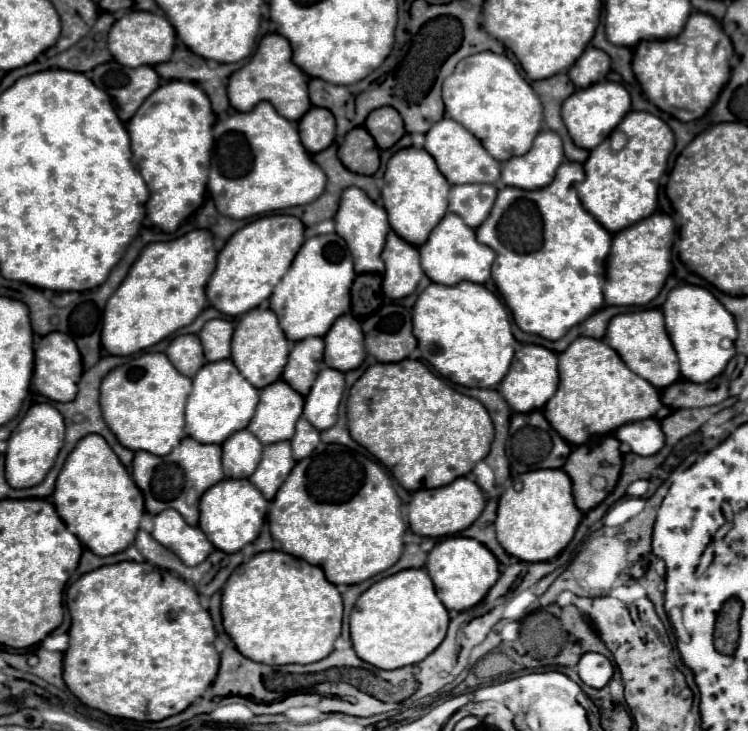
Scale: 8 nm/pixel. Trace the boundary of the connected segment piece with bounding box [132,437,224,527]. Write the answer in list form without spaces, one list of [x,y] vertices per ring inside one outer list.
[[[184,437],[182,443],[166,457],[156,457],[146,451],[138,451],[134,455],[132,479],[144,495],[144,505],[150,515],[158,515],[164,509],[176,509],[184,521],[192,527],[198,525],[198,505],[186,503],[186,491],[192,491],[200,497],[206,489],[224,479],[222,473],[222,447],[220,445],[204,445],[194,441],[192,437]]]

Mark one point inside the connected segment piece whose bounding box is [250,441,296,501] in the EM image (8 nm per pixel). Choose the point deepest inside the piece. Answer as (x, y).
(277, 461)

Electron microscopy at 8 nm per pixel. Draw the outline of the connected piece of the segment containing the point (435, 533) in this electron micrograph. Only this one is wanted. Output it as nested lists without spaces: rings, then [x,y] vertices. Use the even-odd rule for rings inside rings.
[[[458,477],[454,483],[438,489],[420,489],[414,493],[408,503],[408,521],[410,529],[422,537],[446,537],[458,535],[468,529],[482,513],[486,505],[486,497],[482,489],[468,477]]]

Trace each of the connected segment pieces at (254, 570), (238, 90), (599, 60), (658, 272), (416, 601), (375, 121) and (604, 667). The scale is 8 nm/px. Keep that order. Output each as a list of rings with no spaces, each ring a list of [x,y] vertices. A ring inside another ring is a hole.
[[[264,551],[242,563],[224,585],[222,619],[224,629],[242,655],[271,666],[316,663],[330,655],[336,637],[341,634],[343,600],[336,585],[332,585],[320,567],[306,563],[284,551]]]
[[[276,33],[262,37],[250,63],[232,73],[228,83],[228,99],[230,105],[242,113],[252,111],[260,101],[270,101],[284,119],[290,119],[294,123],[302,119],[302,115],[312,107],[308,99],[308,75],[292,63],[292,51],[288,39]]]
[[[588,47],[582,57],[568,69],[572,83],[580,89],[604,81],[610,73],[610,57],[596,47]]]
[[[654,213],[614,235],[608,255],[608,277],[604,283],[606,305],[642,307],[660,293],[672,272],[670,258],[674,233],[674,221],[664,213]]]
[[[424,569],[400,571],[384,577],[364,591],[350,615],[350,635],[356,655],[378,669],[400,669],[420,663],[446,637],[449,612],[436,595],[434,583]]]
[[[380,107],[378,111],[372,111],[364,127],[366,131],[370,131],[380,149],[392,147],[406,133],[402,117],[392,107]]]
[[[584,653],[582,659],[578,661],[578,675],[582,683],[586,683],[588,687],[602,689],[610,681],[612,673],[614,669],[610,661],[600,653]]]

